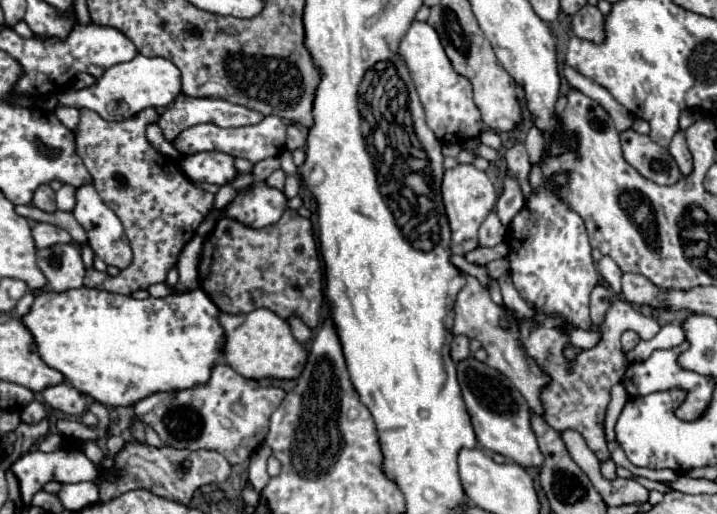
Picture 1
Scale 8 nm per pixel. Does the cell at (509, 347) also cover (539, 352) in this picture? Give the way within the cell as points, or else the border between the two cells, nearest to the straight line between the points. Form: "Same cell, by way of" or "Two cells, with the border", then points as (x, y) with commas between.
Two cells, with the border (514, 322), (516, 326), (518, 326), (519, 328), (520, 344), (523, 346), (526, 356), (529, 356), (541, 368), (541, 371), (544, 371), (550, 378)

